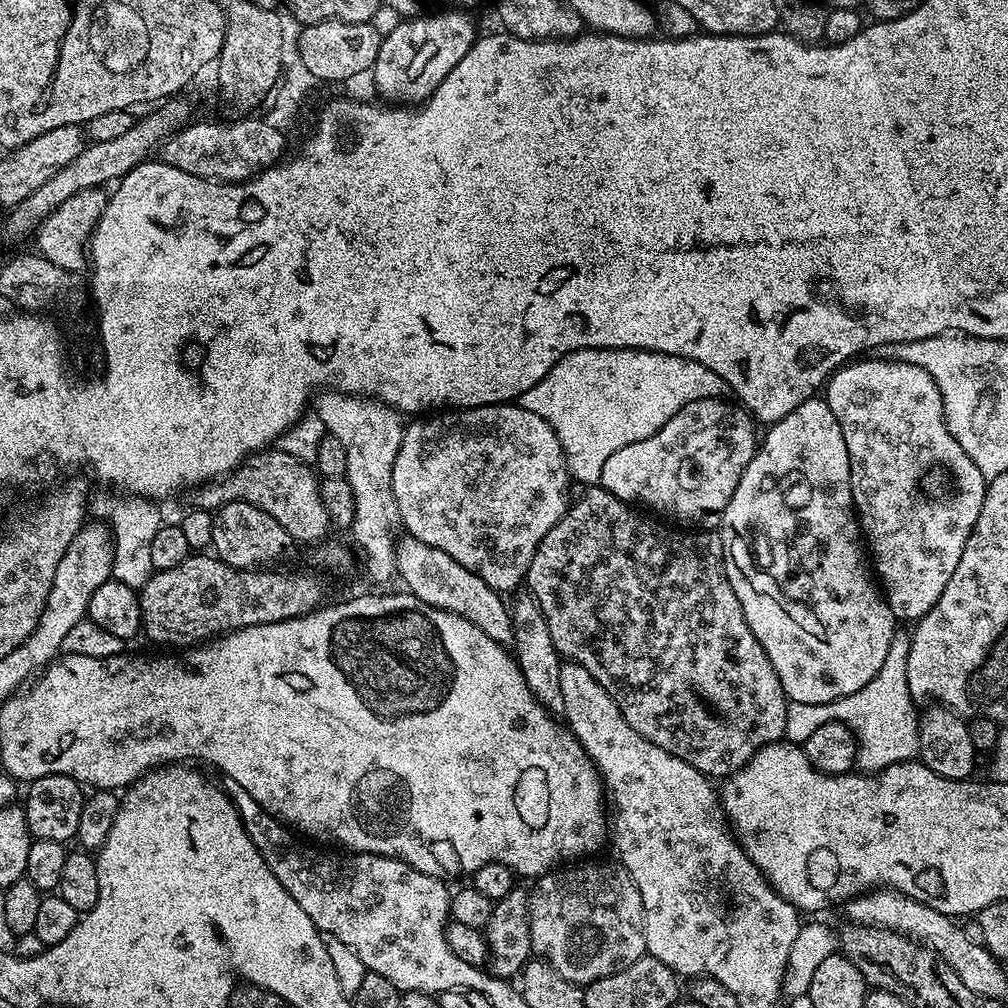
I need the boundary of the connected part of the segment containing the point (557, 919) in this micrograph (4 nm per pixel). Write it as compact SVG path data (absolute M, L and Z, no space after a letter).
M592 862L564 866L539 877L535 881L536 889L531 889L528 901L528 925L533 953L551 964L562 978L581 986L626 970L626 966L638 962L638 958L646 955L644 907L630 874L616 862L588 863Z

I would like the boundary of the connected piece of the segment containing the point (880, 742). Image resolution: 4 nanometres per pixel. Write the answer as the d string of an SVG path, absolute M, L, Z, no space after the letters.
M893 639L890 650L886 654L886 662L882 662L882 670L849 696L841 696L839 700L829 704L789 703L786 710L785 737L791 743L802 746L810 734L819 728L832 725L847 726L852 729L856 742L856 764L865 773L876 774L882 768L892 764L900 764L904 760L917 759L920 751L920 722L918 704L910 694L910 682L906 682L906 662L908 661L908 644Z

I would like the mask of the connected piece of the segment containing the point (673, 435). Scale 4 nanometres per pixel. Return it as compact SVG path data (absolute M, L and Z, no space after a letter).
M729 400L690 402L650 438L630 442L630 446L610 454L606 466L602 466L599 487L619 500L645 504L640 506L653 508L648 509L653 513L665 512L681 520L681 525L696 530L719 529L726 506L730 506L734 490L758 447L757 425L751 415Z

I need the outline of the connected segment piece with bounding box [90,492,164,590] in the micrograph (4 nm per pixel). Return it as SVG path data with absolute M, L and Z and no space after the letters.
M110 492L107 498L100 496L90 504L91 515L93 512L95 519L107 521L113 535L111 577L137 590L144 586L155 571L150 545L164 524L164 518L161 518L157 508L159 507L147 497L118 492Z

